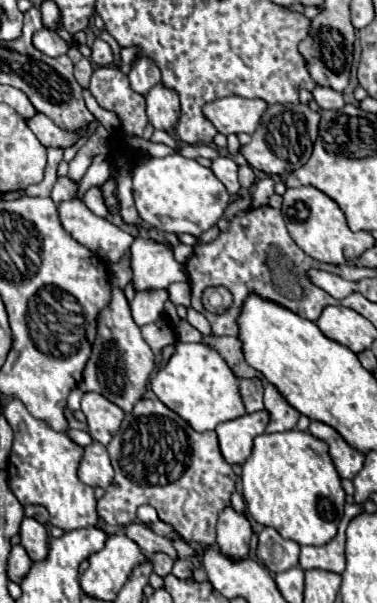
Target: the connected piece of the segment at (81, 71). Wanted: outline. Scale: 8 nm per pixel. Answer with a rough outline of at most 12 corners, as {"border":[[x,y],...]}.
{"border":[[77,47],[69,53],[75,63],[75,79],[89,87],[93,67]]}

